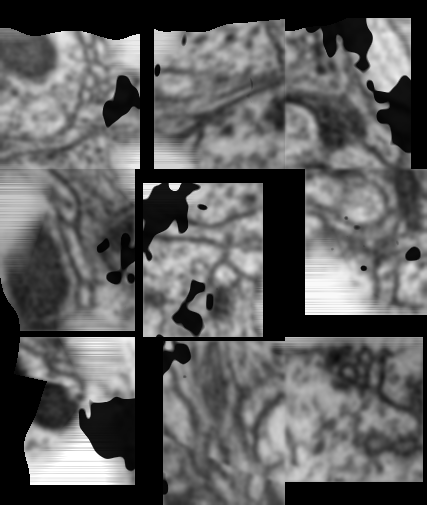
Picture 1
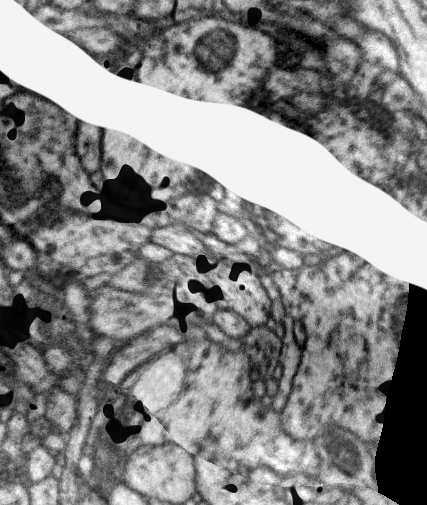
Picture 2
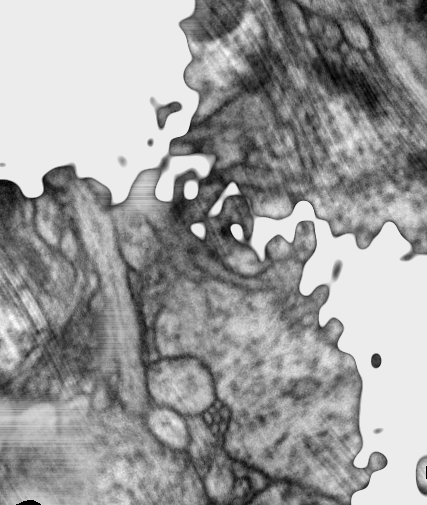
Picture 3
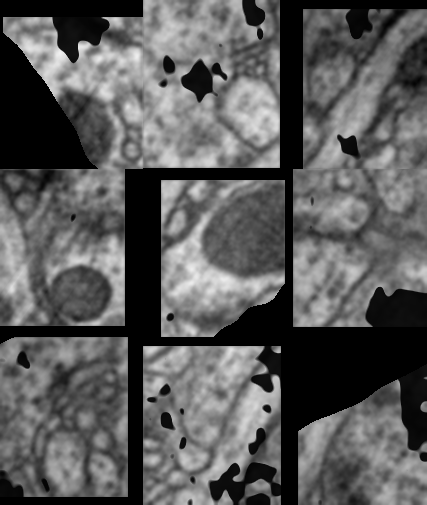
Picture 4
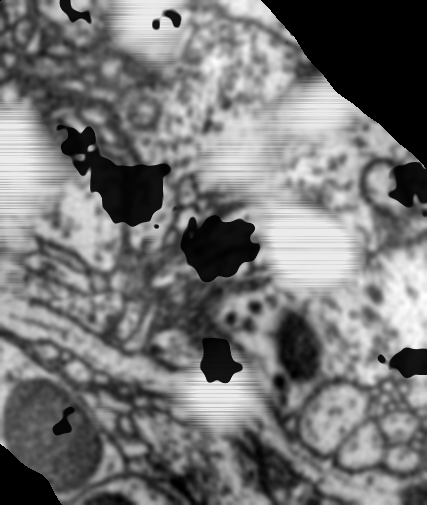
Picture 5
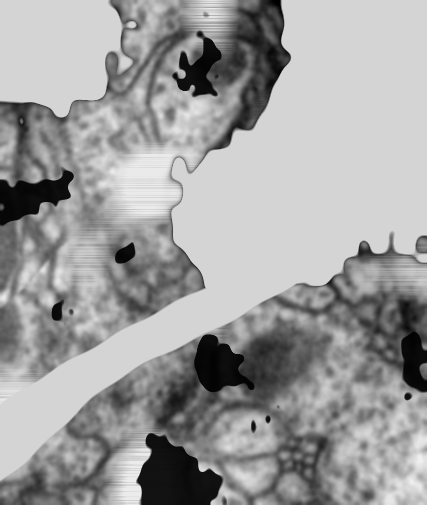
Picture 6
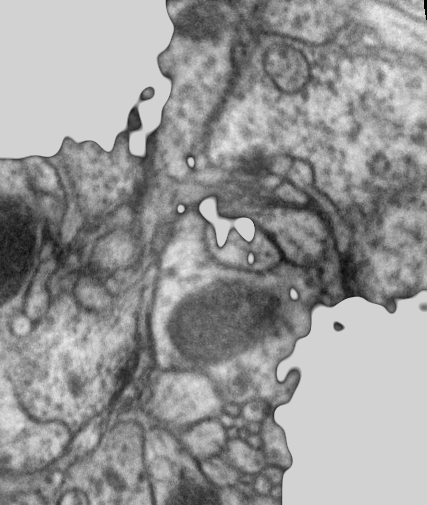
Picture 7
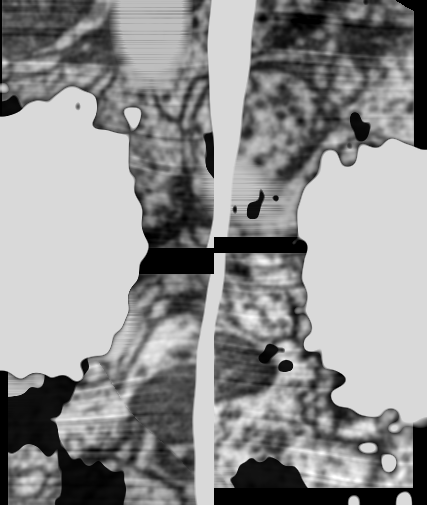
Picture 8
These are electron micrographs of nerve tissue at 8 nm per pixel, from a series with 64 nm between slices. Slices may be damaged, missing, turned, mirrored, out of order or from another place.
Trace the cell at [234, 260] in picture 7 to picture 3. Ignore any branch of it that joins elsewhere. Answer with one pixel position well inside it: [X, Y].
[244, 259]

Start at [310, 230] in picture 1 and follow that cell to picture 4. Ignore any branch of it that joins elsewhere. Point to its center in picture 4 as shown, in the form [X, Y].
[395, 481]

